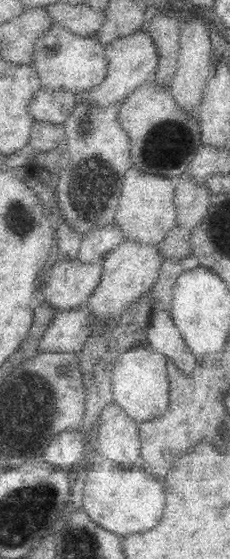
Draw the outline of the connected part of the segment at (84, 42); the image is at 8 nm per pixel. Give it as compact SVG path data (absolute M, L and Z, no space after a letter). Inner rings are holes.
M48 24L33 42L29 63L40 89L52 94L75 93L88 90L102 80L105 63L103 51L102 46L98 46L90 36L76 36L58 24Z

